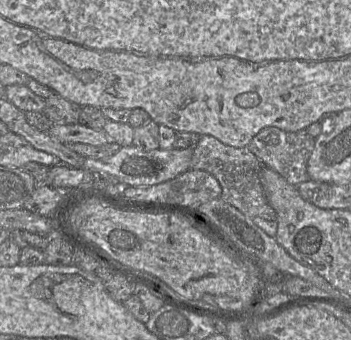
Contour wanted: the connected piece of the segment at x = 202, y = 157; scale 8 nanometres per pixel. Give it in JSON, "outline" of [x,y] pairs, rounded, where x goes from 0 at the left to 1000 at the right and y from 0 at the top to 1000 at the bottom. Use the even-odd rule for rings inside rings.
{"outline":[[[570,397],[541,476],[544,500],[578,500],[604,512],[627,538],[632,568],[627,585],[672,609],[698,632],[724,641],[764,600],[741,532],[746,476],[704,435],[672,435],[641,426],[595,397]]]}

